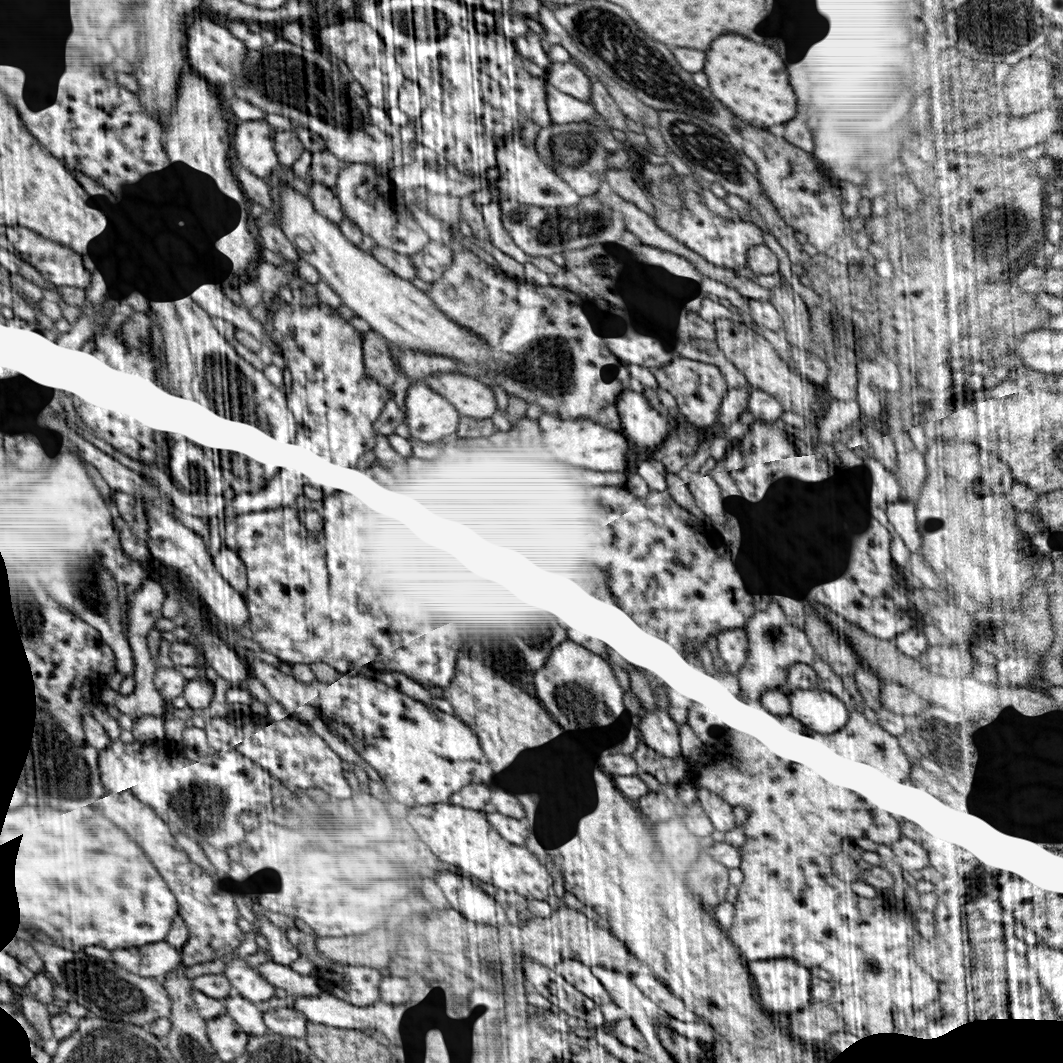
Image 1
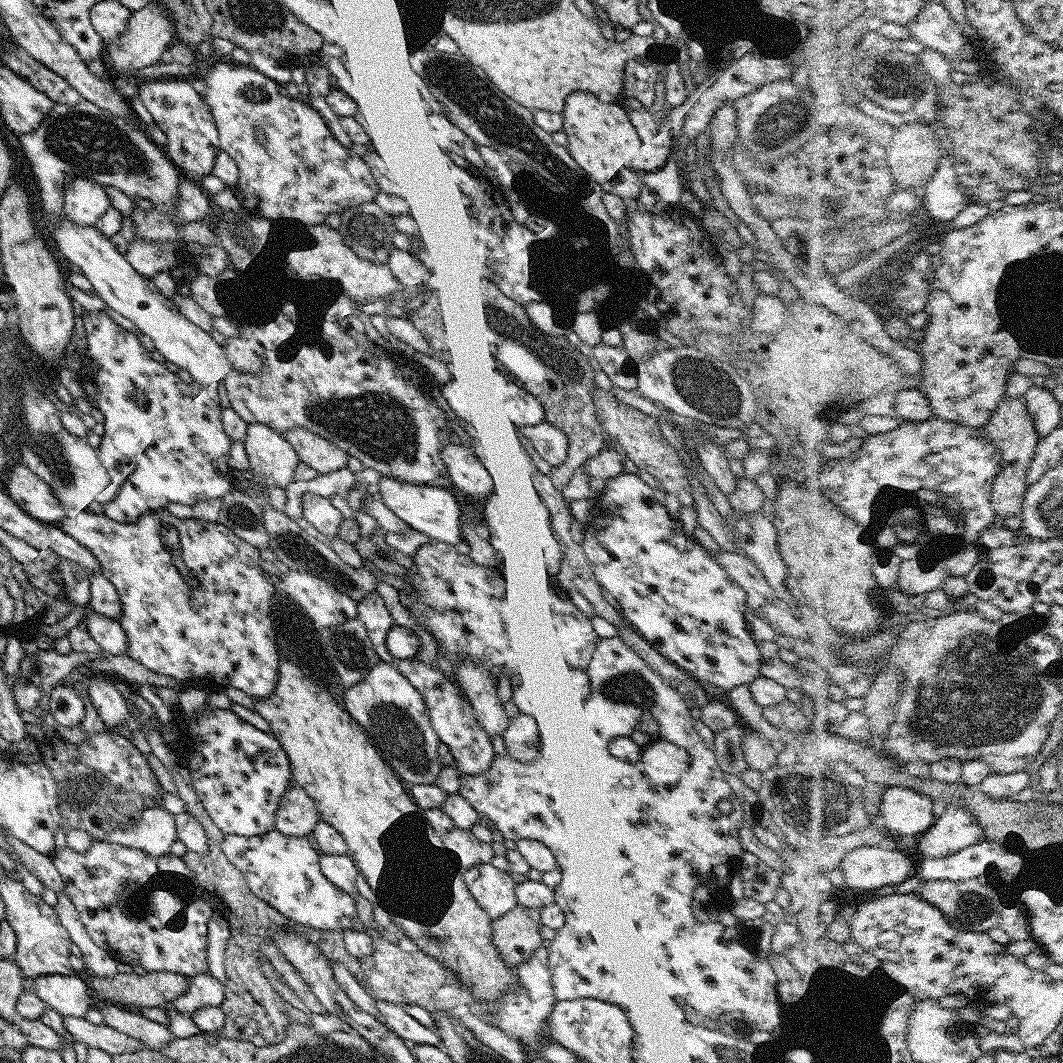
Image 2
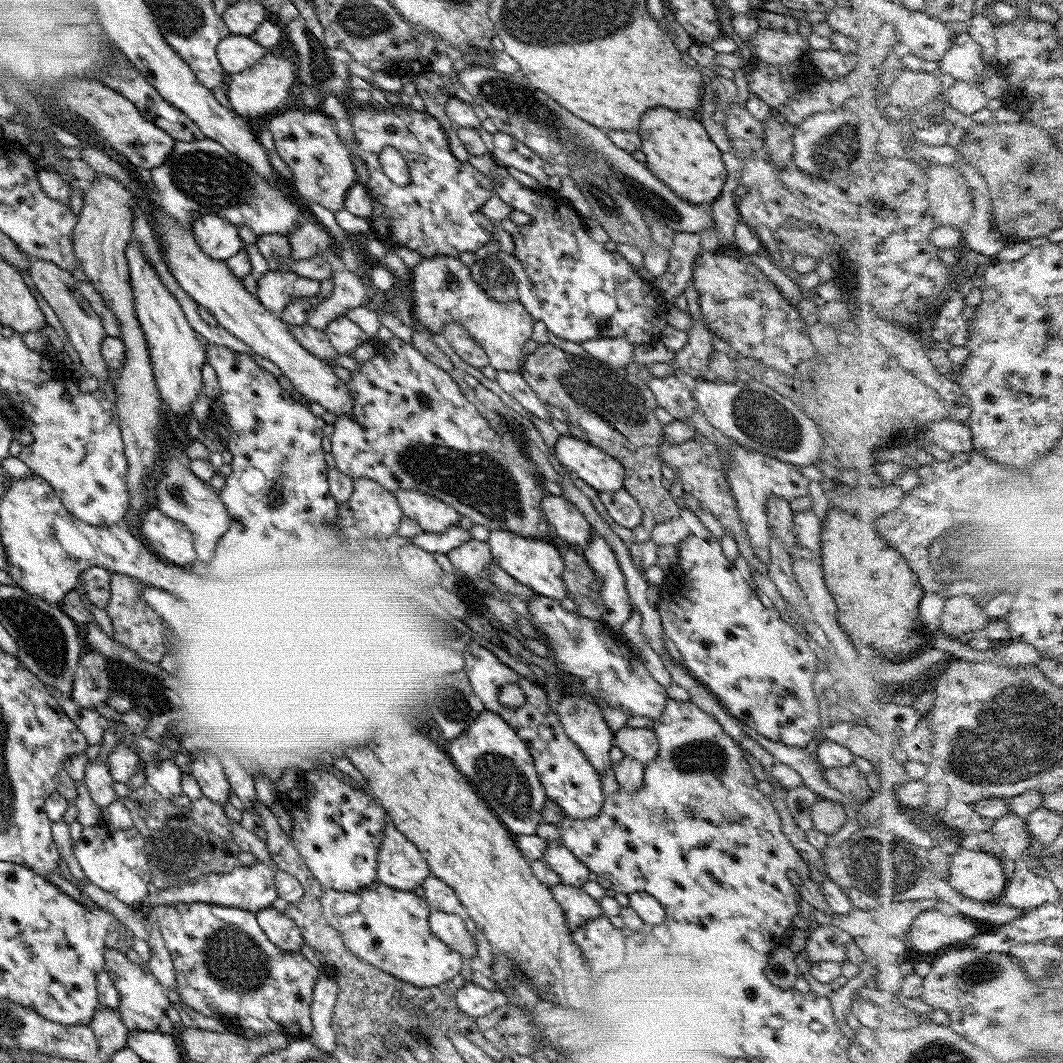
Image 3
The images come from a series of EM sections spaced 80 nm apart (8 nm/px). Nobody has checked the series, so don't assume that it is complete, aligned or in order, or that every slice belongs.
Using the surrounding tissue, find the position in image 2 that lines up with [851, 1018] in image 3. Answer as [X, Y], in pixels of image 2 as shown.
[776, 956]

